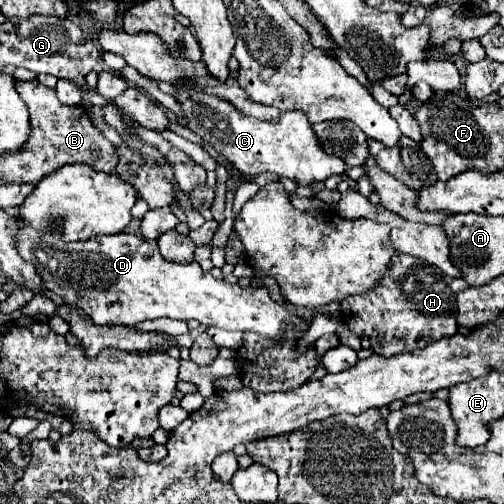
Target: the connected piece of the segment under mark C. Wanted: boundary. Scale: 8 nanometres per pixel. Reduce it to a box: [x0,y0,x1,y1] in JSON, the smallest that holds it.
[178,85,346,187]

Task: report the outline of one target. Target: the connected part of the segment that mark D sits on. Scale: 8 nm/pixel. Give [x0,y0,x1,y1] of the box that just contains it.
[14,215,306,337]

